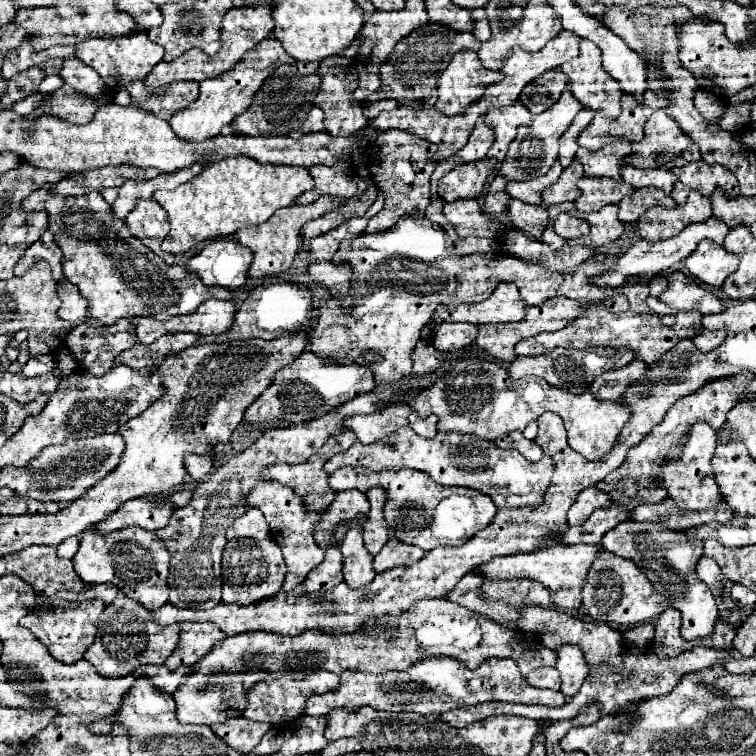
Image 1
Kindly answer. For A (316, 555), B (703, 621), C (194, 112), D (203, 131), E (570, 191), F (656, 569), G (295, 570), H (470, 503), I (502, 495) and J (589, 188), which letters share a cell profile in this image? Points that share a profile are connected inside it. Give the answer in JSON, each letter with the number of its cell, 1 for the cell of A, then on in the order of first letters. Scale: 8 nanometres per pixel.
{"A":1,"B":2,"C":3,"D":3,"E":4,"F":2,"G":1,"H":5,"I":6,"J":7}

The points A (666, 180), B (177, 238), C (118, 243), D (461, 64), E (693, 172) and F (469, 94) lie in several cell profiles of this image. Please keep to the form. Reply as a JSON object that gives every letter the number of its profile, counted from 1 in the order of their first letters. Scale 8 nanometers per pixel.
{"A":1,"B":2,"C":3,"D":4,"E":5,"F":4}

